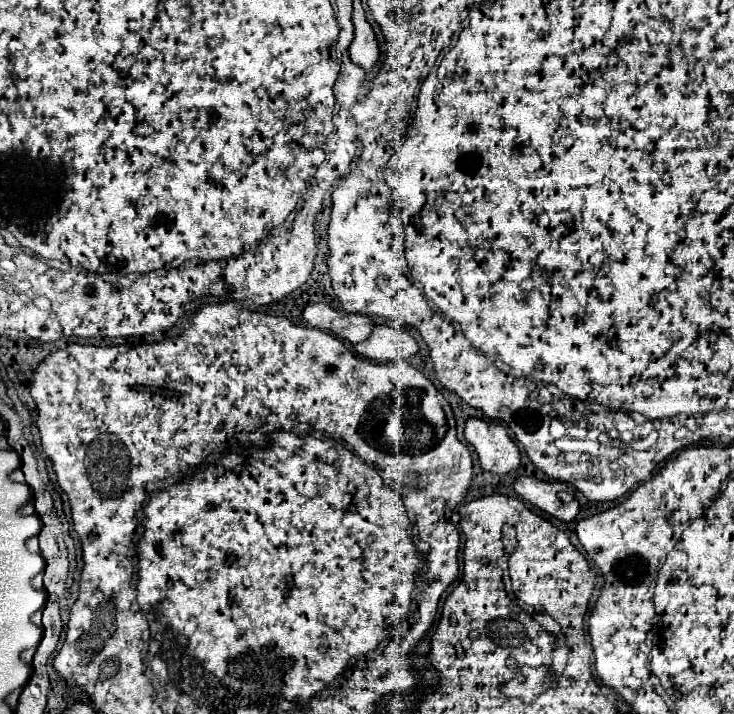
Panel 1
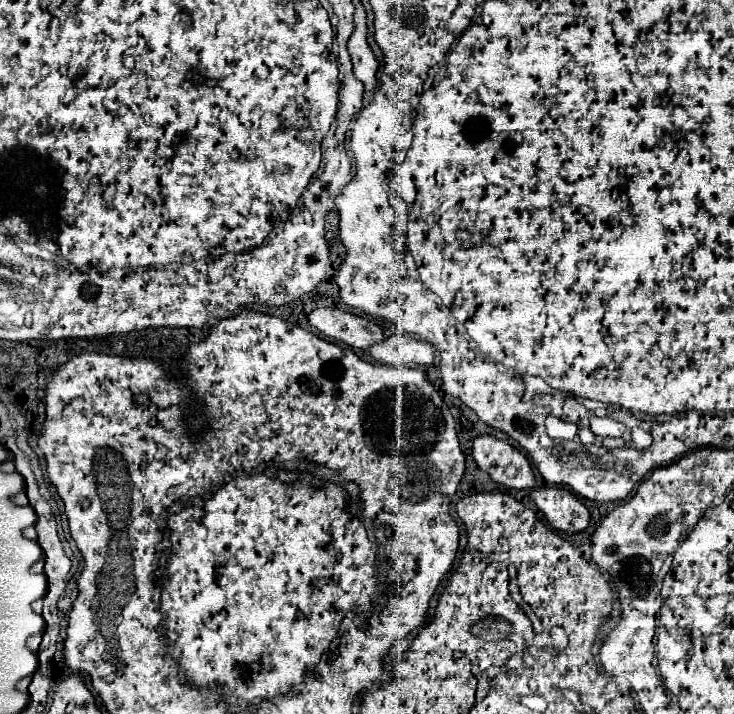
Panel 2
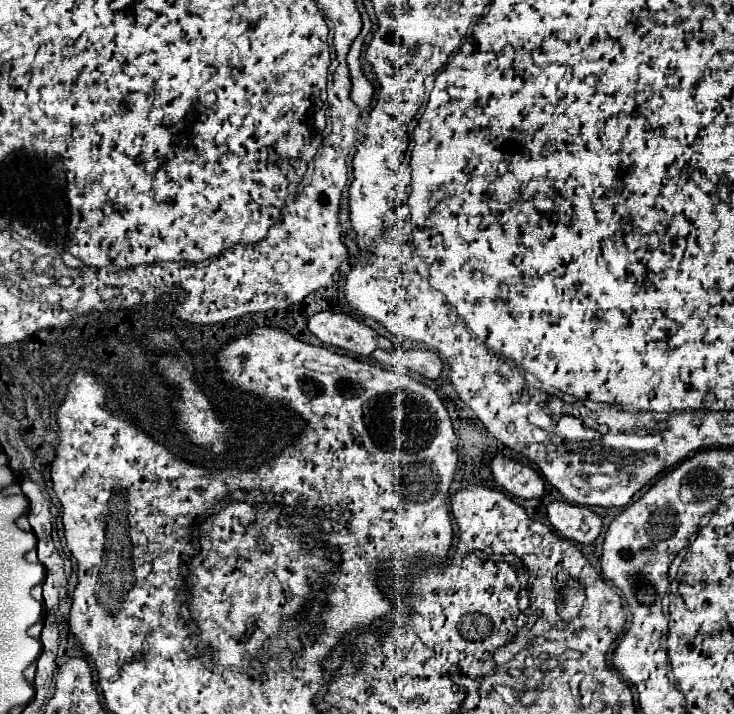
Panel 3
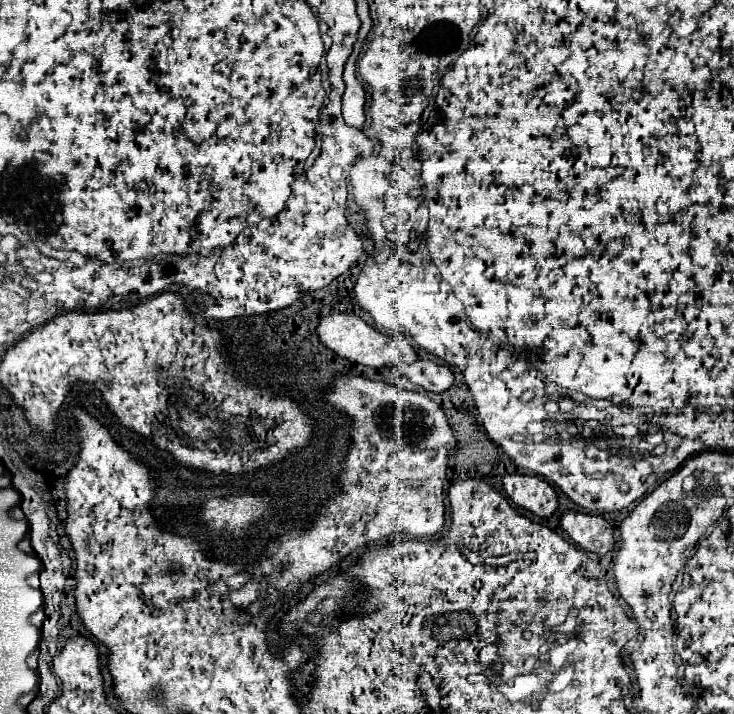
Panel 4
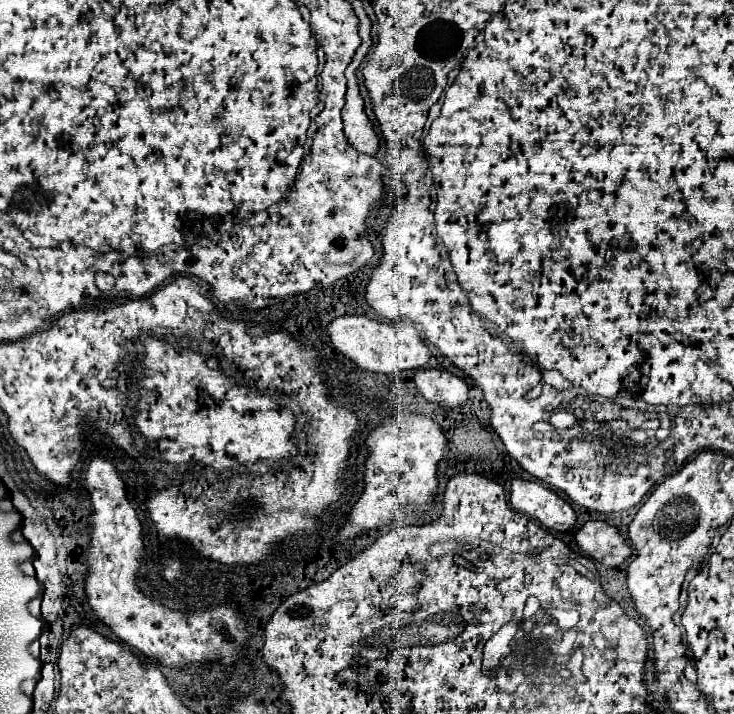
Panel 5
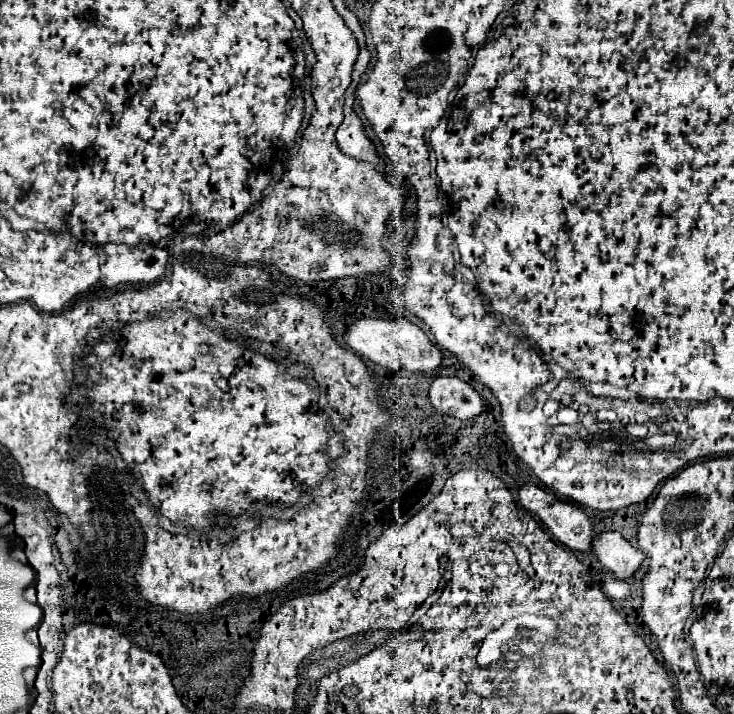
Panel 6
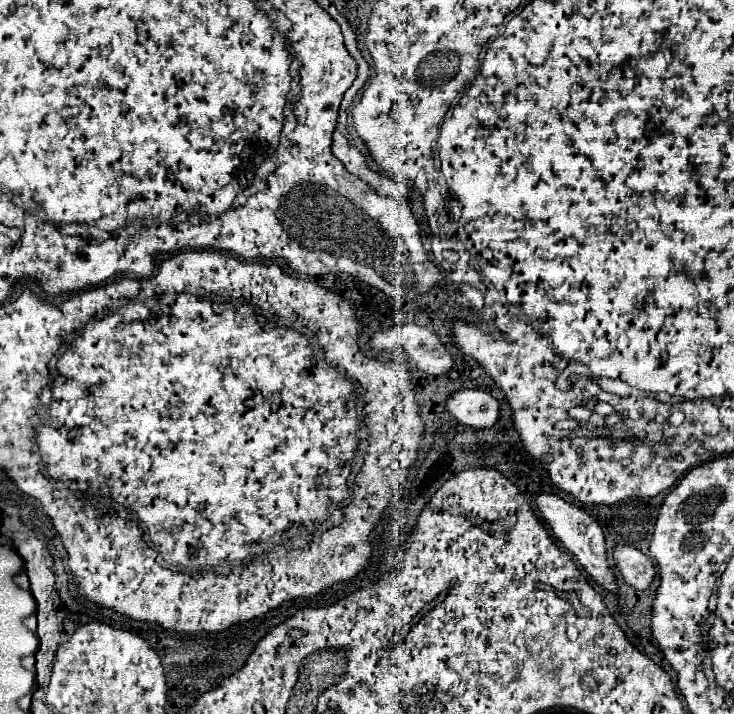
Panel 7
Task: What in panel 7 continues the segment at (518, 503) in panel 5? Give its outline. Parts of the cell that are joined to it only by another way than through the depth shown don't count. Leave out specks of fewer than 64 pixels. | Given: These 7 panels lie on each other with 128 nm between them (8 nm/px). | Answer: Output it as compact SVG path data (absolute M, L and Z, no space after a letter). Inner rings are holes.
M536 494L534 502L536 502L540 514L544 516L544 520L548 520L554 536L564 544L566 550L570 550L578 558L578 562L582 564L582 568L586 570L586 574L590 574L604 588L614 590L616 588L616 584L614 584L614 572L610 570L610 566L606 562L604 534L602 534L602 528L598 526L598 522L588 512L584 512L582 508L578 508L574 504L564 502L556 494Z

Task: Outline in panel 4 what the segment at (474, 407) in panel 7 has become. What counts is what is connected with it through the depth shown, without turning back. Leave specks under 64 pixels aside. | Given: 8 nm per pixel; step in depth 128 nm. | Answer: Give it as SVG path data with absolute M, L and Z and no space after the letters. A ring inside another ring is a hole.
M416 360L412 364L396 364L392 368L396 368L398 374L412 380L412 384L418 384L424 390L432 390L432 392L448 390L454 380L452 370L448 366L436 364L432 360Z

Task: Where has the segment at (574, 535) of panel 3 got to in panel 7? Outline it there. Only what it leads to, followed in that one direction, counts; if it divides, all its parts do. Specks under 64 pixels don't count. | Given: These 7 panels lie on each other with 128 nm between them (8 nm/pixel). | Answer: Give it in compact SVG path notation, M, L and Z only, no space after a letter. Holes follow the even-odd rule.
M616 544L614 552L612 552L612 558L614 558L614 568L616 572L622 574L622 578L638 588L638 590L644 590L648 588L648 584L652 582L654 578L654 564L648 556L644 556L640 550L636 550L634 546L624 546L624 544Z

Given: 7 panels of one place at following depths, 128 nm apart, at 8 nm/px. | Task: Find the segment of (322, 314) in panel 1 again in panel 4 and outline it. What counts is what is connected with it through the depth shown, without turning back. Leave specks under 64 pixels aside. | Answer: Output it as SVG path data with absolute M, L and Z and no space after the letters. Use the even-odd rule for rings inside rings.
M330 314L324 316L316 328L318 338L324 346L328 346L330 350L334 350L338 356L356 362L356 364L364 364L370 368L380 368L380 366L388 366L388 364L396 364L396 362L414 362L418 358L414 346L410 344L408 338L390 338L380 334L378 330L374 330L372 326L368 326L360 316L352 316L352 314Z

